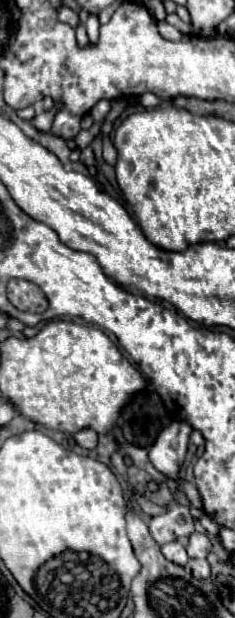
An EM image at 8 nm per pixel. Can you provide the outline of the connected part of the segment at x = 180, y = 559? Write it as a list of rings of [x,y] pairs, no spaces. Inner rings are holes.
[[[170,541],[166,545],[162,545],[162,553],[168,561],[176,563],[176,565],[186,565],[188,563],[188,555],[186,555],[186,549],[178,543],[178,541]]]

